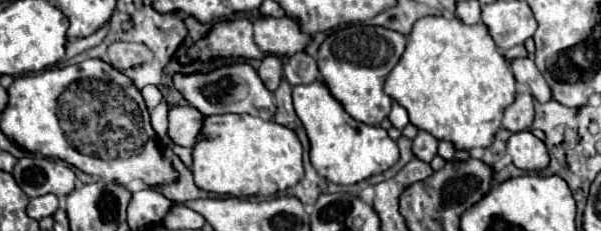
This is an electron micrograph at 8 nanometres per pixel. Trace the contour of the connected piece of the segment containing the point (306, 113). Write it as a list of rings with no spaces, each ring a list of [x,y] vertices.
[[[318,79],[294,87],[294,107],[310,139],[310,159],[314,169],[336,185],[352,185],[386,171],[398,161],[398,145],[380,125],[368,125],[350,117],[342,103],[330,93],[328,85]]]

